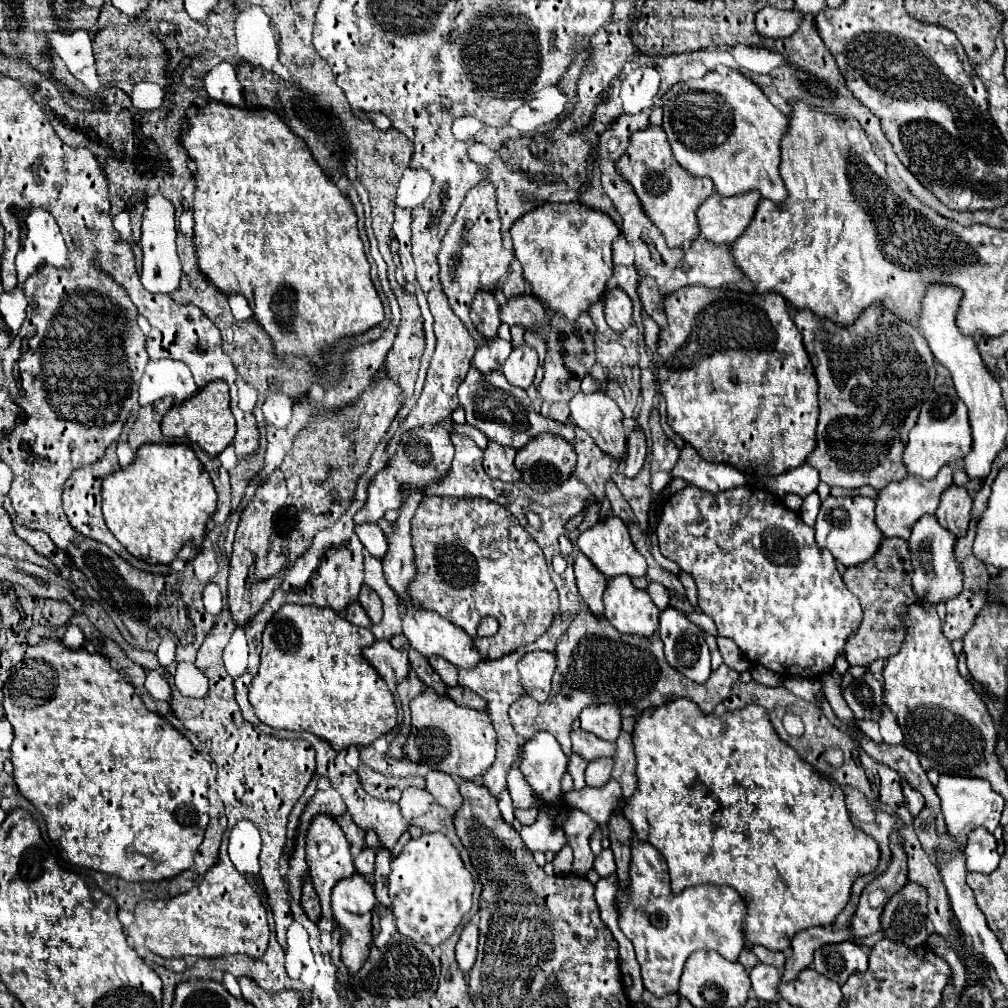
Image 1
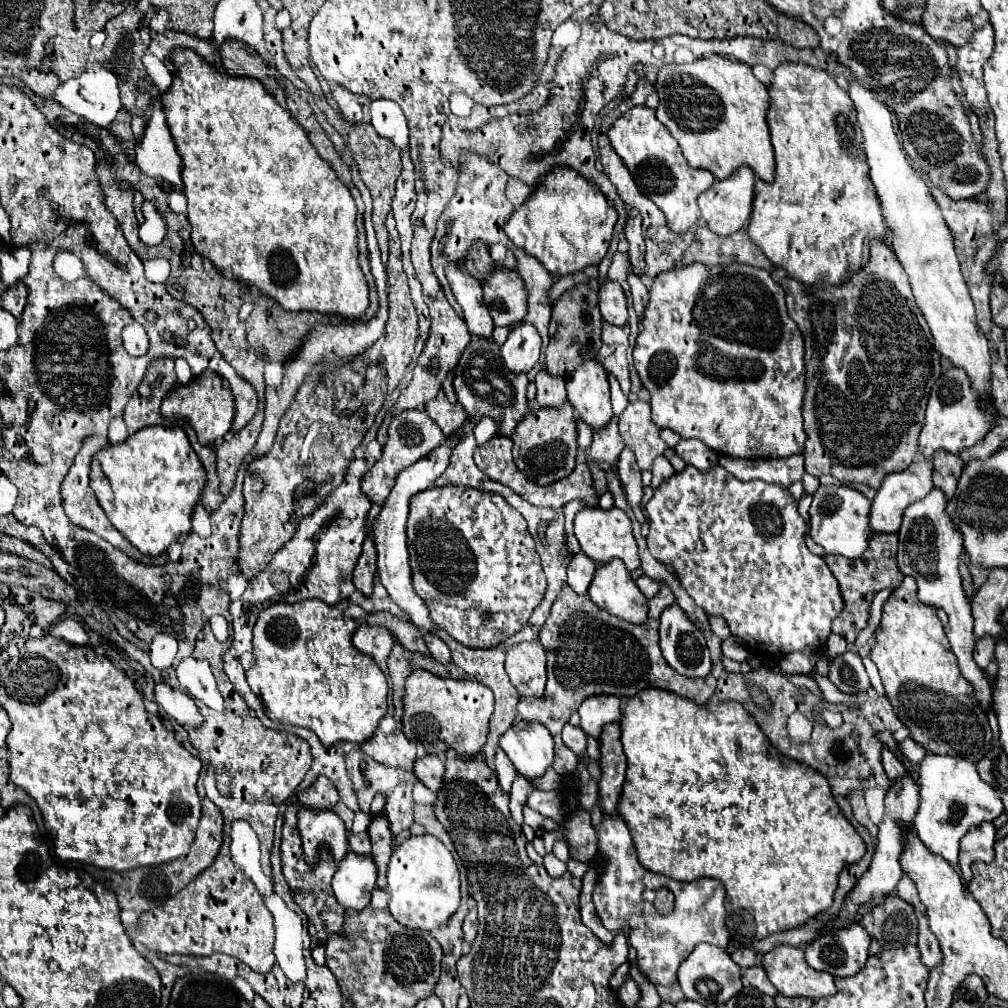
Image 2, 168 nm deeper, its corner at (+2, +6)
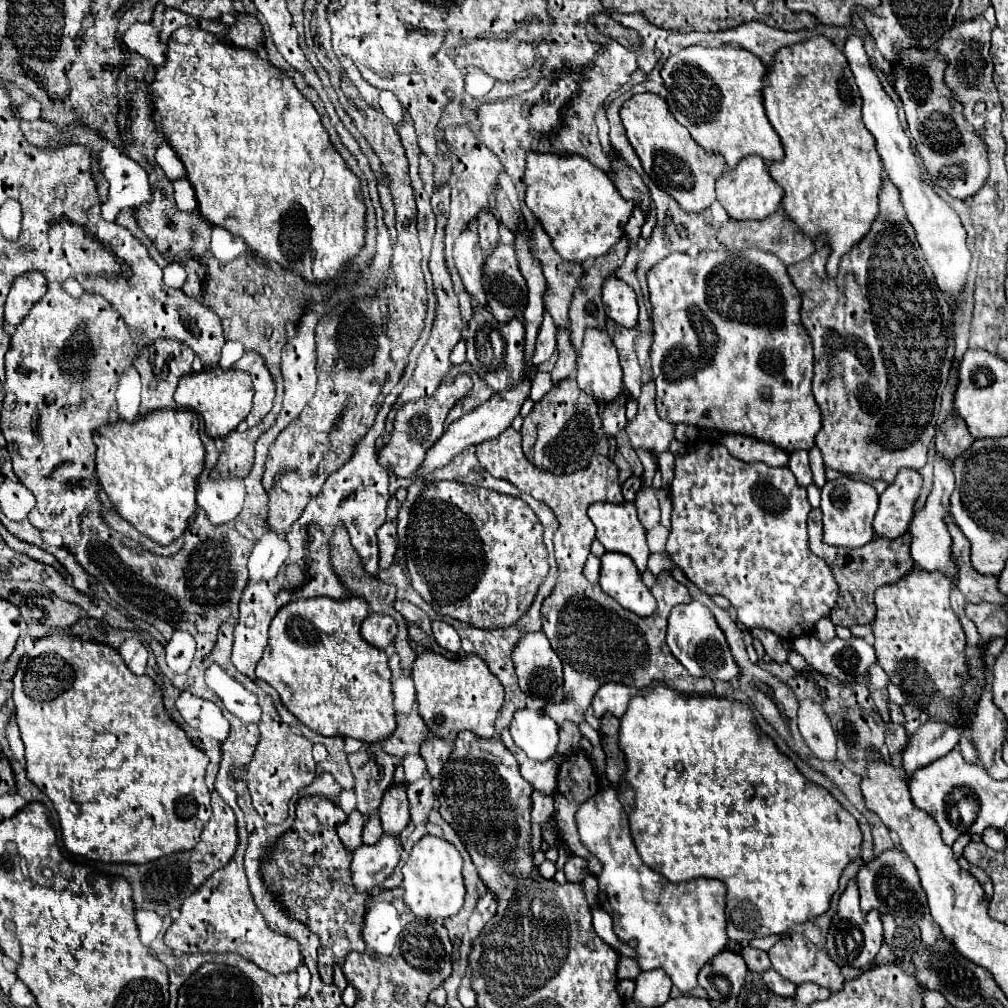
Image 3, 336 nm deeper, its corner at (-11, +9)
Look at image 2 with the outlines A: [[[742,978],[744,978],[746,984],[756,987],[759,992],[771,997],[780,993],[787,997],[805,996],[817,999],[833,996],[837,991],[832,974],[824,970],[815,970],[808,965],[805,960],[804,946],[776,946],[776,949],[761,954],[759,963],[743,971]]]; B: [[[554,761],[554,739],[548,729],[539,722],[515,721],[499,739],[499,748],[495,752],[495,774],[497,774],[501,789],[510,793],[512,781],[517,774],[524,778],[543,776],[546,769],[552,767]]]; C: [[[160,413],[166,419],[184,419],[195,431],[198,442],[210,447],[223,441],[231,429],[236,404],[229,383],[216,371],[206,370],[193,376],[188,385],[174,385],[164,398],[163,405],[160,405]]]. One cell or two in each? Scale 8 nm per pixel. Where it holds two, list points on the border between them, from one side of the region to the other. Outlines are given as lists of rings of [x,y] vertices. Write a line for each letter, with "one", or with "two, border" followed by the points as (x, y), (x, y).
A: two, border (758, 963), (762, 966), (768, 980), (778, 992)
B: two, border (500, 747), (509, 760), (517, 773)
C: one

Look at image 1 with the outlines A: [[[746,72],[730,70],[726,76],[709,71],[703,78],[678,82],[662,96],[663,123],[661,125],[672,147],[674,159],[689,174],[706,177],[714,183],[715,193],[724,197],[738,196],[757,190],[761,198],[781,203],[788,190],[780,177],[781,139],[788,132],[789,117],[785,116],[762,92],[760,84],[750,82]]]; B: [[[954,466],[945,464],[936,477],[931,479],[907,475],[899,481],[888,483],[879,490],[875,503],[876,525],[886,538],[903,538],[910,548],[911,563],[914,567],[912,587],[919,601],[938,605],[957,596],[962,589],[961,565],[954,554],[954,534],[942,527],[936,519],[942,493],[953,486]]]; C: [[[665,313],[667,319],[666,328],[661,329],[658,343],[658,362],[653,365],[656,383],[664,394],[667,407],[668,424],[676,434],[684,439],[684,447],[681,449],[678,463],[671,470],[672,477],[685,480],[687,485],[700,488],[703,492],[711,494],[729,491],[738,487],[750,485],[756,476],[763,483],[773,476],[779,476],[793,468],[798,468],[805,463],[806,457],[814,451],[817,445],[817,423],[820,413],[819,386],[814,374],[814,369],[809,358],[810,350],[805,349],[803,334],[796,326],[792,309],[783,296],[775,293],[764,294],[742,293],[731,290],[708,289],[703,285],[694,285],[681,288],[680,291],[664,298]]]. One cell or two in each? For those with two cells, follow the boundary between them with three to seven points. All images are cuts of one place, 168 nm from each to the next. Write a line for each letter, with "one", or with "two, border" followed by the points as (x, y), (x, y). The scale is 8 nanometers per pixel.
A: one
B: two, border (934, 515), (928, 513), (922, 515), (913, 524), (907, 540)
C: two, border (685, 443), (689, 443), (706, 459), (716, 463), (727, 463), (742, 471), (751, 480)

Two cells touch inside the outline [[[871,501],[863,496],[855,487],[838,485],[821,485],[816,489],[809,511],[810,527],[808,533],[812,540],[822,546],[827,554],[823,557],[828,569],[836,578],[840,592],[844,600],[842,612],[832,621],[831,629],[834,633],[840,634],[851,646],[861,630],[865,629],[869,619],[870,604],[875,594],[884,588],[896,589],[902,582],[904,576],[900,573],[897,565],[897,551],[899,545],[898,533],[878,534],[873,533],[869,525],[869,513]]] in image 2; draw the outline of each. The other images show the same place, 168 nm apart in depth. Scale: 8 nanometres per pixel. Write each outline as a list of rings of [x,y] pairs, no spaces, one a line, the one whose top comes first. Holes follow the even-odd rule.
[[[821,485],[816,489],[809,511],[808,533],[812,540],[822,546],[827,554],[837,554],[845,558],[859,558],[865,552],[873,531],[869,525],[871,501],[855,487]]]
[[[873,533],[869,538],[868,546],[859,558],[845,558],[837,554],[826,554],[823,558],[828,569],[836,578],[844,600],[842,612],[832,621],[831,629],[840,634],[851,646],[861,630],[865,629],[869,619],[870,604],[875,594],[884,588],[896,589],[904,576],[897,565],[897,551],[899,545],[898,533]]]

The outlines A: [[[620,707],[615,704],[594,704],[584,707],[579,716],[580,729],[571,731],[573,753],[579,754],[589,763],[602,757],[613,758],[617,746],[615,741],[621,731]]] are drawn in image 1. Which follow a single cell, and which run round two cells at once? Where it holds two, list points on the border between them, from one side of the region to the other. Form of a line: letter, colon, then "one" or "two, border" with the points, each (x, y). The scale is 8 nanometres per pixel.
A: two, border (580, 729), (597, 737), (614, 742)

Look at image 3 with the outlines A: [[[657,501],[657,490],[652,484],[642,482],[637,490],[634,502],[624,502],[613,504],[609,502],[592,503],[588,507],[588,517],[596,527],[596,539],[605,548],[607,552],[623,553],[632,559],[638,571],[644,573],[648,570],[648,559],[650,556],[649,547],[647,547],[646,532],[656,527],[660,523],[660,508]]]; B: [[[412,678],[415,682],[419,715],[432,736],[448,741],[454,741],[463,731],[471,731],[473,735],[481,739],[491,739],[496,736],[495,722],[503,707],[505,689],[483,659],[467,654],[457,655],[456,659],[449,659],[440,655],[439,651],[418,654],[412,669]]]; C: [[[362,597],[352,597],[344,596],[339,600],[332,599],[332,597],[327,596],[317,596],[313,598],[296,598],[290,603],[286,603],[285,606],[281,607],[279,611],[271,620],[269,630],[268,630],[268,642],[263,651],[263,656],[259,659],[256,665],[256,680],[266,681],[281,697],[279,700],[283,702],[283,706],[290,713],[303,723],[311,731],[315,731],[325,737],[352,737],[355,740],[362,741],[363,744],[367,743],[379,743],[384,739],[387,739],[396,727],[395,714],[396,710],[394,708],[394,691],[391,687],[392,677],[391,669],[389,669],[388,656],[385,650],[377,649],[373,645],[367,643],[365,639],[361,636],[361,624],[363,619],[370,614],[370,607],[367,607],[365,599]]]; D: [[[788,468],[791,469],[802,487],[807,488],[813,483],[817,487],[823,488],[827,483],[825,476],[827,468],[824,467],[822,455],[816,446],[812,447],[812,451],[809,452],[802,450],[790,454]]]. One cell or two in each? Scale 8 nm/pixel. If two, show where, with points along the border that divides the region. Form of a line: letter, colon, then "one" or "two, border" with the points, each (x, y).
A: two, border (634, 502), (637, 516), (646, 531)
B: one
C: one
D: two, border (808, 452), (807, 457), (813, 482)

